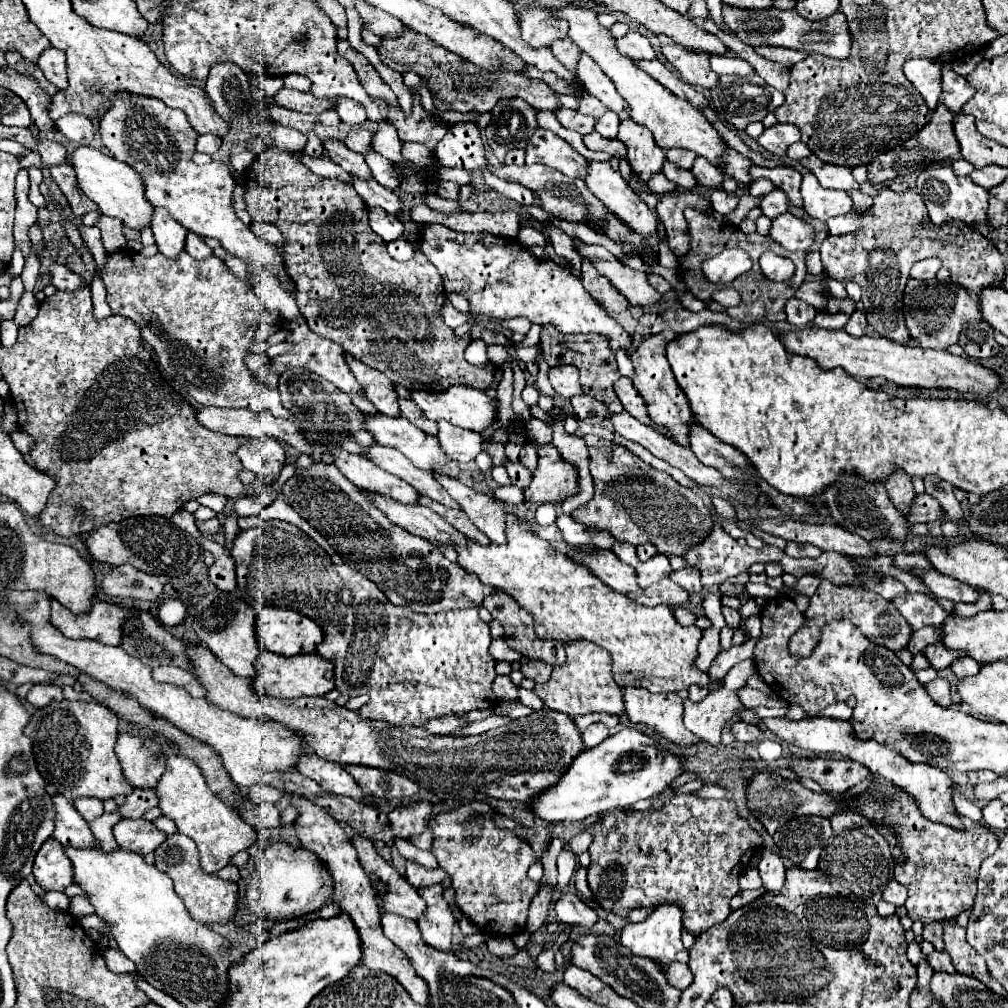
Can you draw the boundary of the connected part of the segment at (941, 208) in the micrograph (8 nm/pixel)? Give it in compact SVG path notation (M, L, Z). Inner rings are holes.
M950 167L924 169L916 179L916 191L924 199L928 207L928 215L934 225L942 225L946 221L962 221L966 225L976 227L978 223L988 223L988 191L976 185L968 175L958 177Z

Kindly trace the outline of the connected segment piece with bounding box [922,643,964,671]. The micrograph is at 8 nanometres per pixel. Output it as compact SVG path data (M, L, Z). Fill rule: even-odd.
M932 643L932 645L928 645L922 653L924 653L926 659L930 661L930 667L936 669L936 671L946 669L954 659L964 657L964 653L950 653L942 643Z

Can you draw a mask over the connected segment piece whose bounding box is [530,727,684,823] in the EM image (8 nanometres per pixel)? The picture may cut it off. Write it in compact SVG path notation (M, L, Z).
M624 727L622 731L604 739L600 745L580 753L562 781L542 793L542 797L536 797L530 803L530 809L536 817L548 823L594 819L604 811L626 809L640 799L650 799L652 795L662 793L682 773L682 757L666 757L666 753L658 749L654 737L638 729Z

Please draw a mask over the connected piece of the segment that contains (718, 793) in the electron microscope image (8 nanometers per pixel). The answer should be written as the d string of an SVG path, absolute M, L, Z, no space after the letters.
M706 784L702 789L694 792L697 797L712 798L712 799L725 799L727 793L725 789L717 784Z

